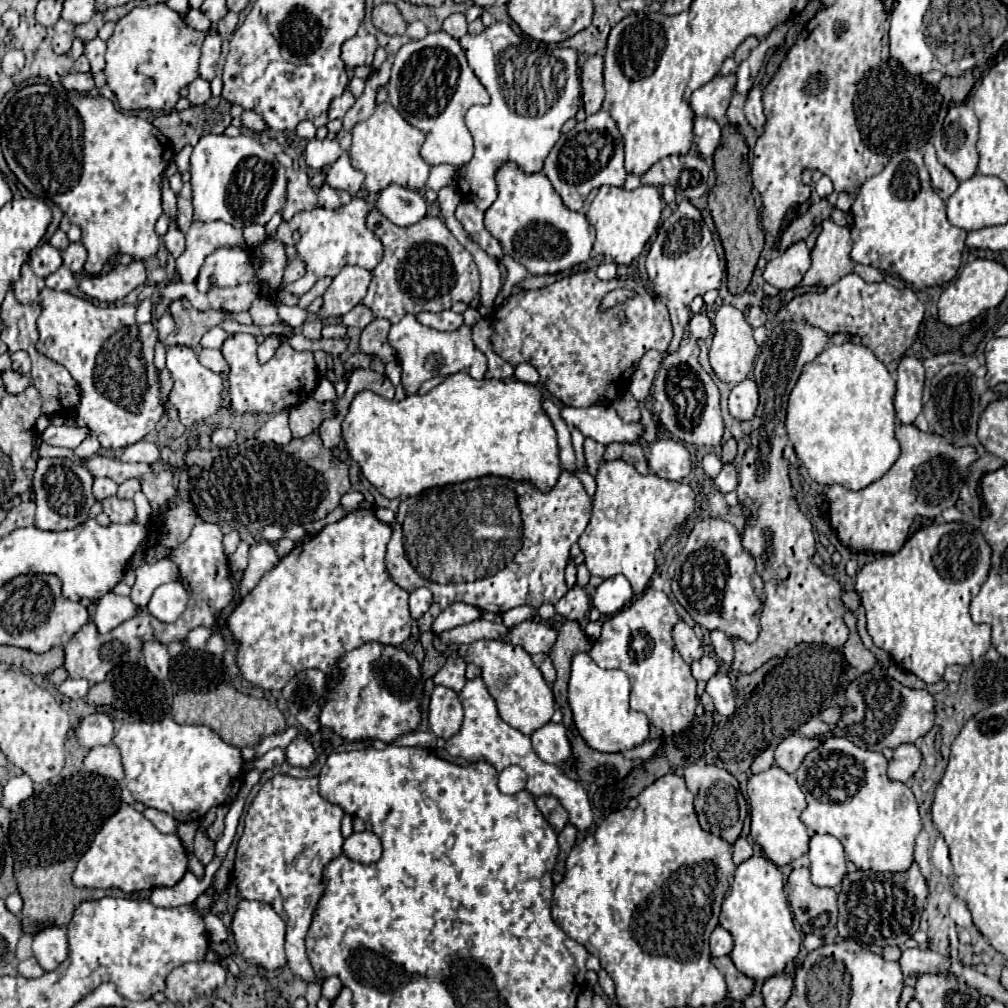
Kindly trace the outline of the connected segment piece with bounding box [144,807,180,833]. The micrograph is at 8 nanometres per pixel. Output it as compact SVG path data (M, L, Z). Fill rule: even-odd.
M146 809L144 811L146 819L154 823L154 827L160 831L160 833L176 833L178 831L178 821L172 817L172 815L164 815L162 811L156 811L156 809Z

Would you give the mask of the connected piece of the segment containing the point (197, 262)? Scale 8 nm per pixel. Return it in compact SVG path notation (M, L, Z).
M192 221L186 233L186 251L176 259L176 269L182 281L194 283L206 255L218 247L246 247L242 229L224 221Z

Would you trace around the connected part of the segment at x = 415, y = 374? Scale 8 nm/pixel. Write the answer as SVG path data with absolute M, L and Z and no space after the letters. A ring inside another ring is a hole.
M406 314L398 323L391 325L388 340L397 352L402 367L402 387L408 395L414 395L420 385L436 375L452 375L458 371L466 371L474 379L482 379L486 373L486 357L472 343L472 329L462 325L460 329L446 333L424 327L416 315Z

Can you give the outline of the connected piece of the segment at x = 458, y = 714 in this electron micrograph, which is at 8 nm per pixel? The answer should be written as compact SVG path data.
M442 685L434 687L428 705L428 723L436 737L450 739L456 735L462 723L462 703L456 691Z

